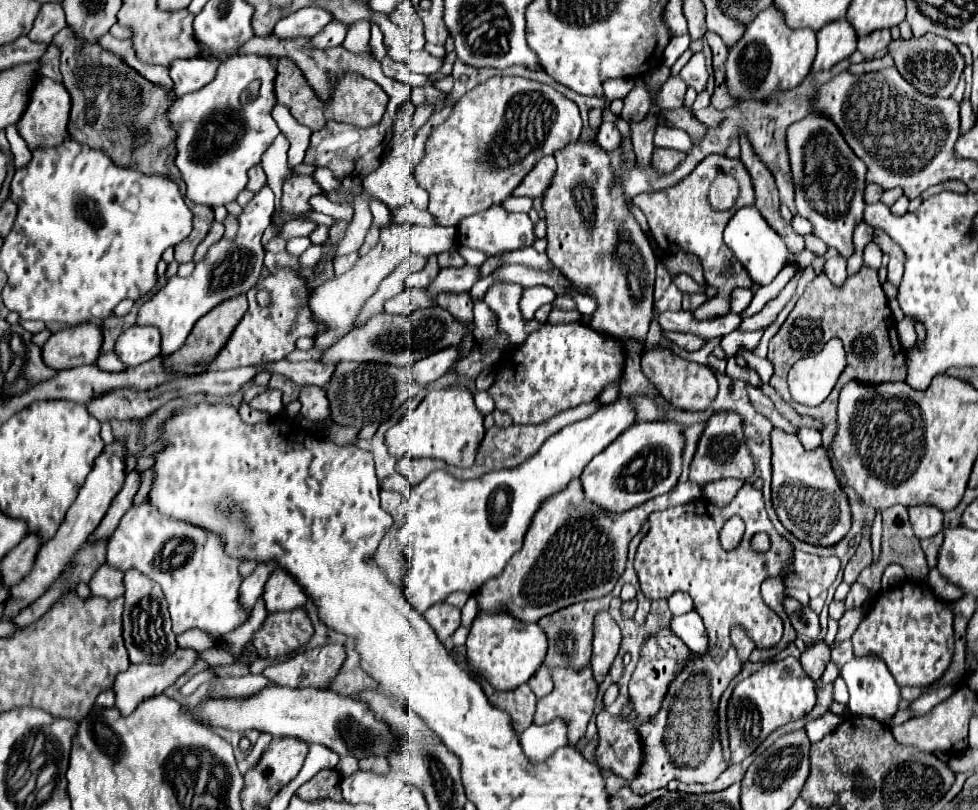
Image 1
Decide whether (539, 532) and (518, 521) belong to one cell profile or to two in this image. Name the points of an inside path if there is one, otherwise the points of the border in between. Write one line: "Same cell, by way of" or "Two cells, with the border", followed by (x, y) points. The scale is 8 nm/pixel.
Two cells, with the border (509, 561), (521, 549), (525, 534), (530, 528), (531, 520), (533, 520), (535, 512), (538, 512), (543, 500), (554, 495)

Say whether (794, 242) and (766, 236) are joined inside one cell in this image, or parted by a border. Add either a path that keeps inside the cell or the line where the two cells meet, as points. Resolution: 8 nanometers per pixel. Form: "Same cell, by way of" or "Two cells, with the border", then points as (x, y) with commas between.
Two cells, with the border (755, 207), (759, 210), (761, 216), (765, 218), (767, 224), (783, 238), (790, 255), (800, 254), (803, 251)

